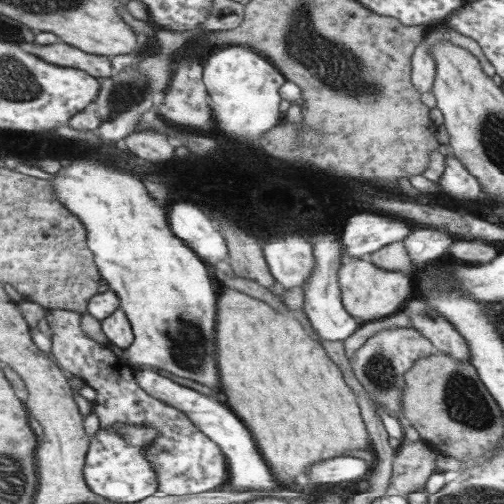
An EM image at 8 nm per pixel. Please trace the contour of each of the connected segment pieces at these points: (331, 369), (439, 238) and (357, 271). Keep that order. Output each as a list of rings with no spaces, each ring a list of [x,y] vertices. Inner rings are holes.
[[[225,290],[225,292],[222,292],[219,304],[220,310],[217,310],[216,313],[217,367],[220,370],[219,392],[225,394],[224,402],[228,409],[231,410],[231,412],[243,422],[243,426],[250,431],[253,442],[255,442],[255,448],[261,452],[265,464],[269,466],[269,472],[271,472],[273,478],[281,484],[281,488],[288,488],[288,484],[291,484],[291,480],[293,480],[295,476],[303,474],[307,468],[311,468],[317,462],[327,461],[329,458],[335,458],[337,456],[345,456],[349,450],[365,448],[367,430],[363,428],[362,418],[359,418],[359,410],[357,410],[357,404],[355,404],[355,396],[353,396],[351,390],[344,384],[339,368],[335,368],[335,364],[325,356],[323,348],[321,348],[317,342],[313,342],[313,340],[303,332],[303,328],[301,328],[299,322],[291,316],[291,312],[280,314],[275,308],[269,307],[267,303],[260,302],[260,299],[251,298],[251,296],[243,294],[241,291],[235,292],[235,290]]]
[[[423,227],[413,229],[413,232],[401,242],[411,260],[411,265],[414,266],[423,262],[435,262],[437,258],[443,256],[443,253],[448,253],[448,247],[452,244],[453,238],[447,232]]]
[[[347,259],[341,262],[336,278],[341,296],[340,304],[357,322],[381,319],[395,312],[409,296],[409,280],[402,272],[382,270],[374,263],[359,259]]]

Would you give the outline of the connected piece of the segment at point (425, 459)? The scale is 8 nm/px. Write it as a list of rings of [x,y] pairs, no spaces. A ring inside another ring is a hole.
[[[423,440],[401,441],[391,465],[387,494],[407,494],[424,488],[431,473],[437,471],[436,453]]]

